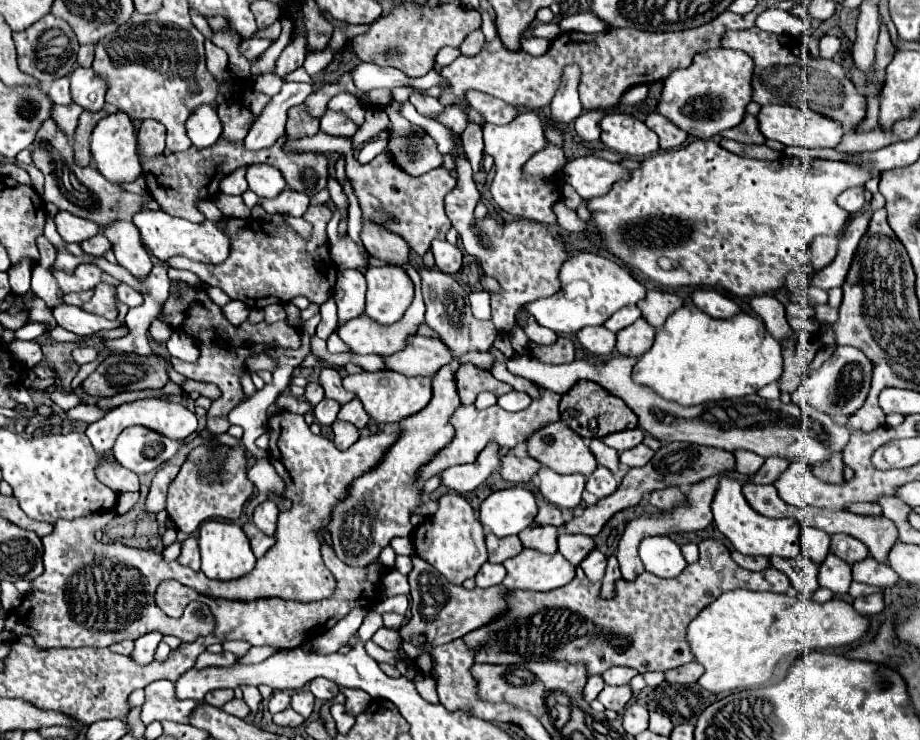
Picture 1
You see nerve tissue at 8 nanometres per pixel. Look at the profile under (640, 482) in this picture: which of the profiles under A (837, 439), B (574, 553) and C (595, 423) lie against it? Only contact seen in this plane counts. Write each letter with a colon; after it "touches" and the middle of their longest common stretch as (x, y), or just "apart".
A: touches (700, 444)
B: touches (581, 533)
C: apart

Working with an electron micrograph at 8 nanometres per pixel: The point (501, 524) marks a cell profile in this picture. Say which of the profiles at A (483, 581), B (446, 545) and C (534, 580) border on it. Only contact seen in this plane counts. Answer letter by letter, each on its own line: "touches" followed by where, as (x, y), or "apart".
A: apart
B: touches (480, 523)
C: apart

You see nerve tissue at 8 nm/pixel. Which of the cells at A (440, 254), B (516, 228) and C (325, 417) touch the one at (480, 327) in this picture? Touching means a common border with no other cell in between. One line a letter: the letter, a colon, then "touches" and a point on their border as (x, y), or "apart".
A: touches (444, 272)
B: touches (494, 326)
C: apart

